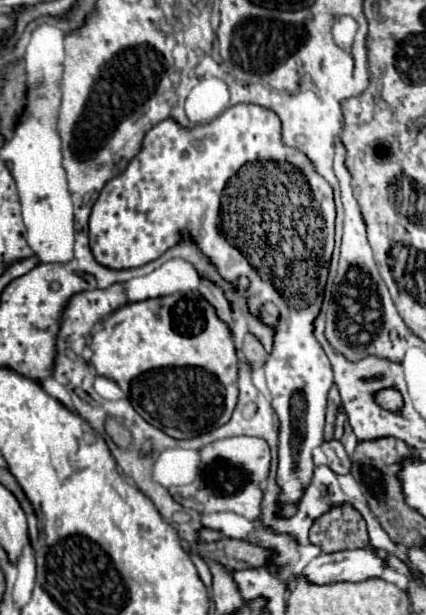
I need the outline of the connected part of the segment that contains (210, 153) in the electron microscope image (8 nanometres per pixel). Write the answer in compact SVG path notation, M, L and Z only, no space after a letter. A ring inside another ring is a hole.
M252 103L234 105L226 109L220 117L212 119L208 125L206 123L194 125L192 129L186 129L176 119L168 117L164 121L158 121L144 135L142 149L128 163L128 167L104 185L98 201L94 203L94 213L90 215L90 249L94 253L96 263L108 269L120 271L120 269L142 267L158 259L170 247L184 243L188 239L190 243L200 247L200 251L210 259L210 263L216 267L218 275L224 281L232 285L240 277L246 277L250 281L244 295L252 315L258 315L258 311L266 303L274 303L280 309L278 323L274 325L276 333L274 333L272 357L268 357L264 371L272 395L272 407L280 421L278 479L284 491L286 517L292 515L292 507L296 499L300 499L304 483L308 483L308 479L312 477L312 467L314 467L312 449L324 441L322 433L326 417L326 395L334 383L332 365L322 345L314 337L314 321L322 309L322 297L328 281L328 269L335 243L336 219L334 193L328 181L316 173L314 165L306 155L300 159L298 165L292 167L286 165L290 163L288 161L290 151L300 155L298 149L282 143L280 117L272 109L262 105L252 105ZM216 215L218 215L218 231L232 247L228 247L228 243L220 239L216 231Z

